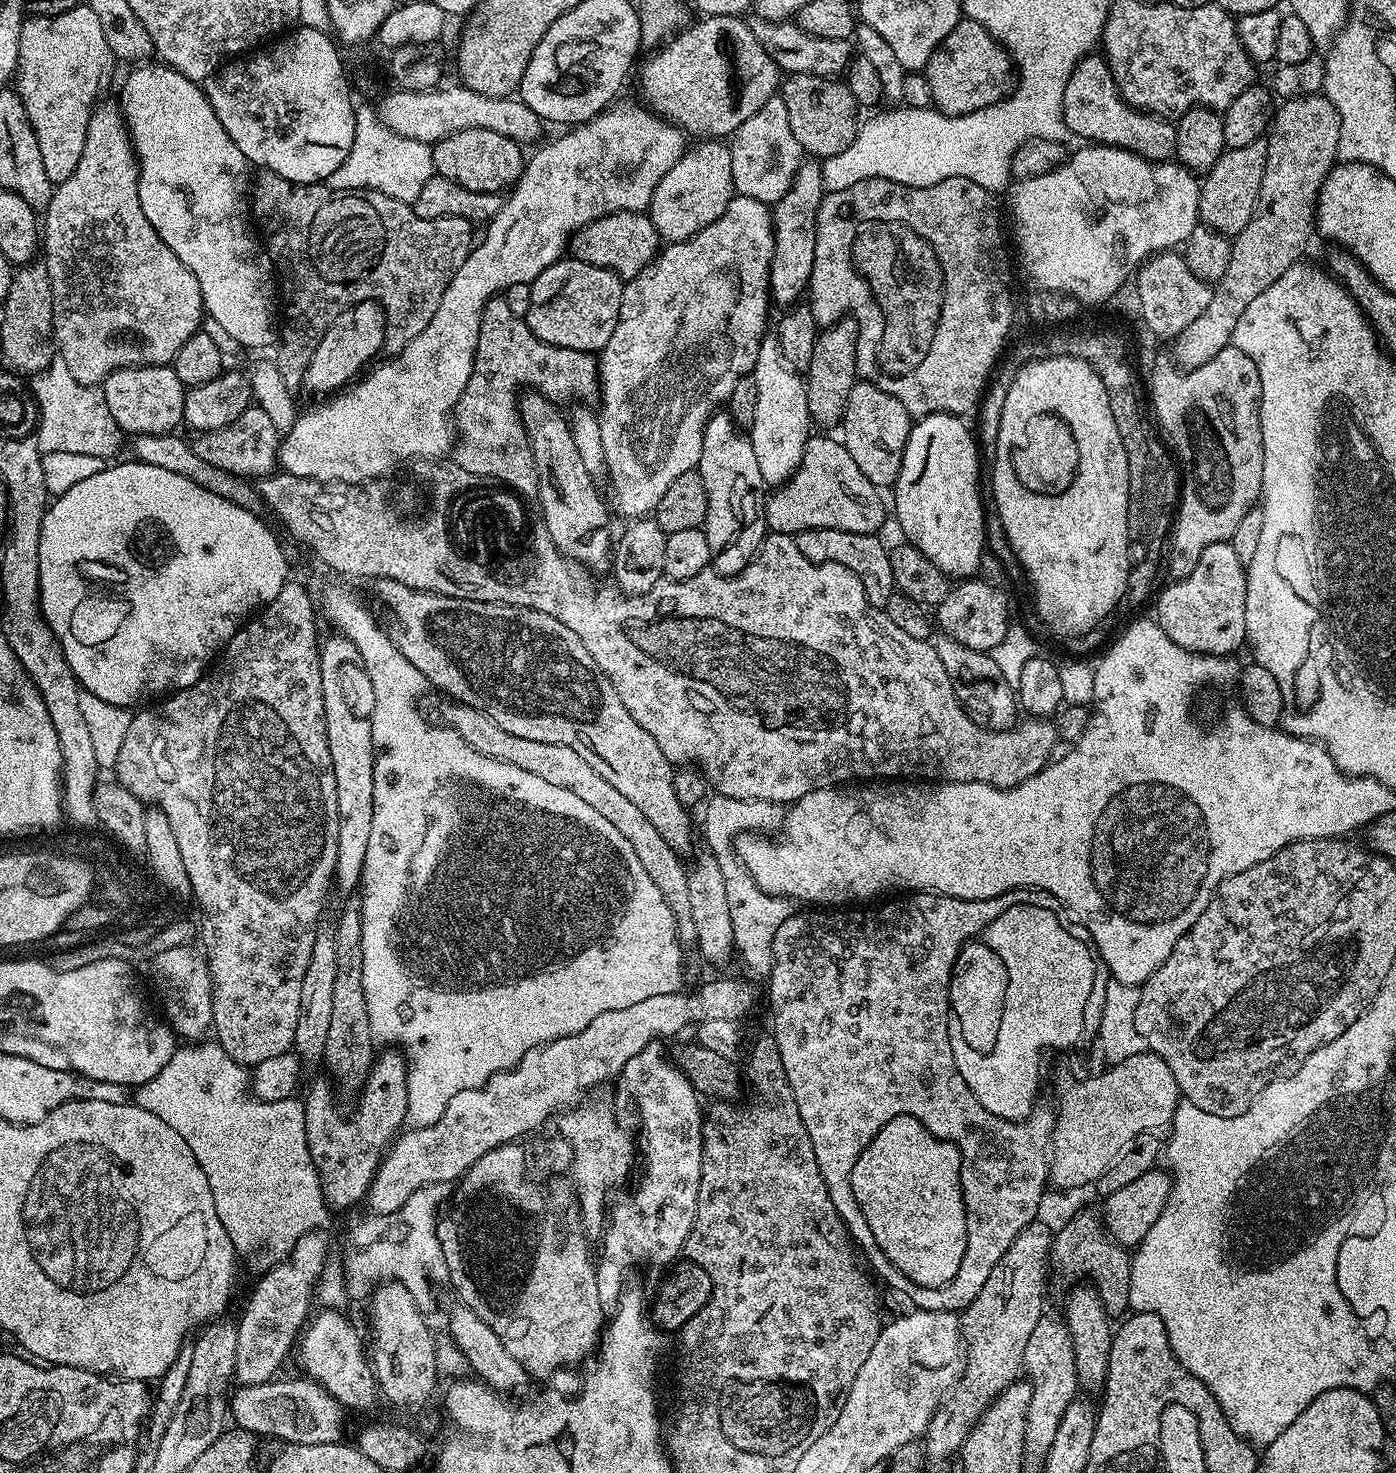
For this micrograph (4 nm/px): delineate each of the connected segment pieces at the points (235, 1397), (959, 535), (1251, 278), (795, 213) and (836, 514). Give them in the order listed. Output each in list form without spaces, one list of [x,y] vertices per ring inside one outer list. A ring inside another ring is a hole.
[[[311,1378],[280,1380],[261,1384],[260,1387],[239,1385],[229,1397],[229,1415],[233,1423],[248,1432],[264,1430],[285,1443],[328,1445],[341,1441],[340,1412],[342,1405],[325,1388]],[[278,1402],[284,1408],[282,1422],[277,1422]]]
[[[935,412],[929,416],[919,417],[913,423],[910,434],[906,438],[906,450],[902,454],[902,470],[898,474],[894,485],[896,492],[896,520],[900,523],[900,528],[904,531],[903,539],[907,543],[913,544],[938,570],[942,570],[950,578],[972,578],[977,575],[980,568],[980,559],[986,556],[986,531],[984,532],[984,504],[980,501],[980,456],[978,451],[978,440],[970,429],[964,425],[965,421],[961,417],[953,416],[951,412]]]
[[[1323,94],[1295,96],[1280,105],[1266,133],[1266,174],[1262,174],[1262,190],[1254,214],[1231,241],[1230,263],[1226,265],[1226,274],[1215,281],[1206,310],[1171,341],[1171,359],[1185,370],[1210,362],[1218,350],[1232,344],[1234,326],[1238,326],[1238,318],[1246,314],[1246,306],[1250,306],[1266,286],[1274,286],[1274,282],[1303,257],[1300,255],[1308,239],[1314,236],[1316,199],[1322,182],[1338,160],[1338,110]]]
[[[808,158],[801,163],[790,190],[772,208],[772,251],[771,272],[768,275],[770,296],[783,306],[792,306],[805,295],[808,279],[814,270],[814,242],[816,241],[816,215],[826,195],[822,178],[821,161]]]
[[[809,435],[796,473],[773,492],[764,501],[764,523],[773,532],[795,534],[807,528],[829,528],[876,534],[884,524],[883,495],[858,470],[858,462],[850,458],[850,450],[839,439]]]

